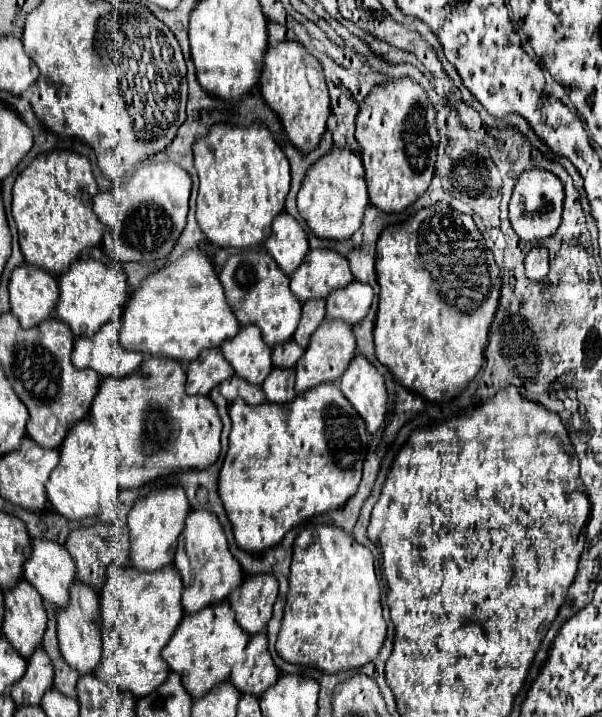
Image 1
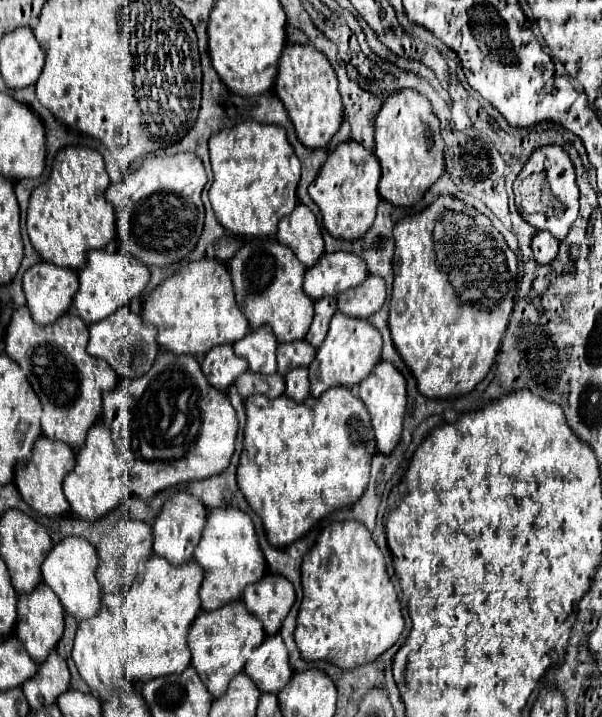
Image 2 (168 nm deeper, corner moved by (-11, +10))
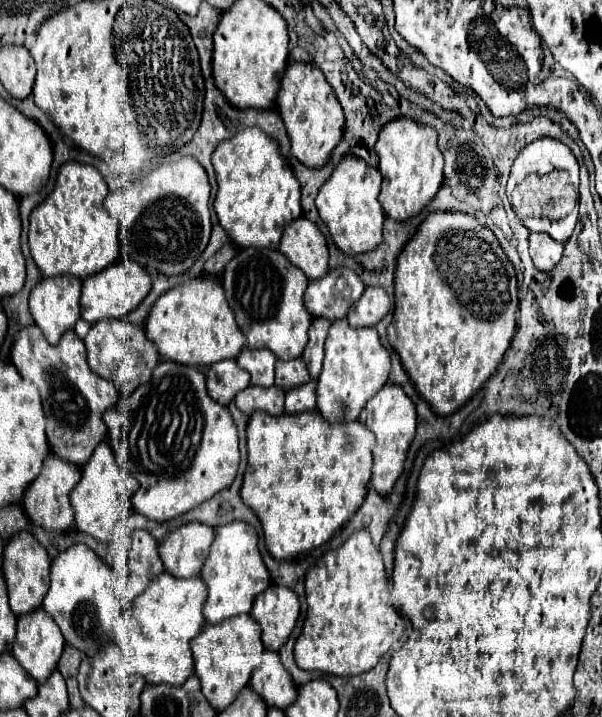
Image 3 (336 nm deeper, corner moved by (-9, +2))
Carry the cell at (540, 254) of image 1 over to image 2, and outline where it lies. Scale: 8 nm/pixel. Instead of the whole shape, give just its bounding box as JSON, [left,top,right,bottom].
[515,147,579,263]

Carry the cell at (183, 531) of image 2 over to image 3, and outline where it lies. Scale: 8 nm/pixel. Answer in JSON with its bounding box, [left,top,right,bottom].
[159,521,215,577]

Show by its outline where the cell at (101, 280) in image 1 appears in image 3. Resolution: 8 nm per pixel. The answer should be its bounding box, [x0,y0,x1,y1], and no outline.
[81,261,151,323]

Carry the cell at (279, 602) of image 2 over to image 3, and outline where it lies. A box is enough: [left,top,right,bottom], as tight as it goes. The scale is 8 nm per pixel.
[251,585,299,651]

